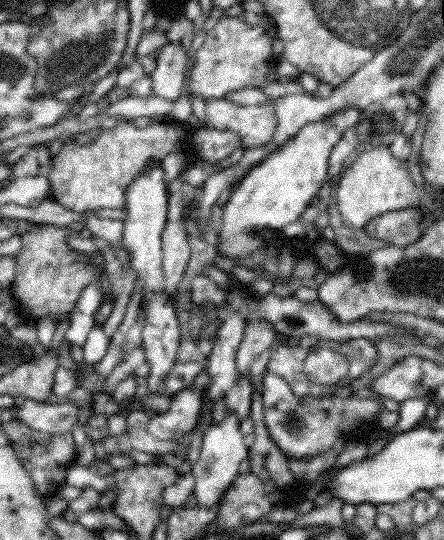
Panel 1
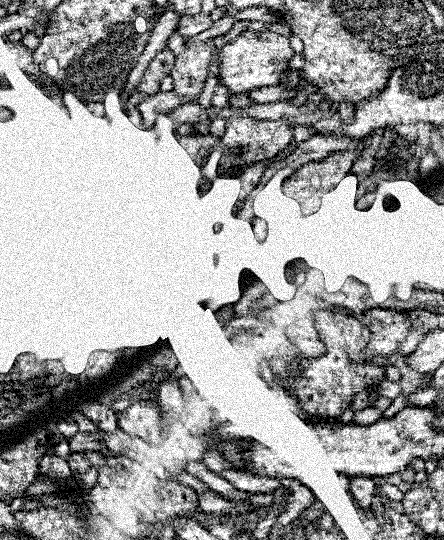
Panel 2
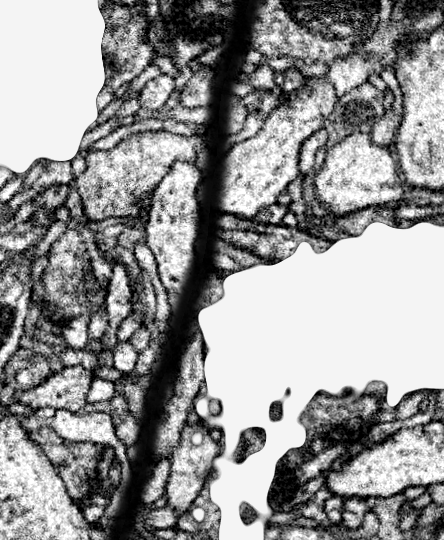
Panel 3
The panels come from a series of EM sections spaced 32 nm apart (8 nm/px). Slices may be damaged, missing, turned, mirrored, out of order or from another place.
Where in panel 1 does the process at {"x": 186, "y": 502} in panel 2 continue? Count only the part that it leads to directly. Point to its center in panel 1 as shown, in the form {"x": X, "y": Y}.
{"x": 183, "y": 524}

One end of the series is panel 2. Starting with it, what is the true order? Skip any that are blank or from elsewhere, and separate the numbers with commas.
2, 1, 3

